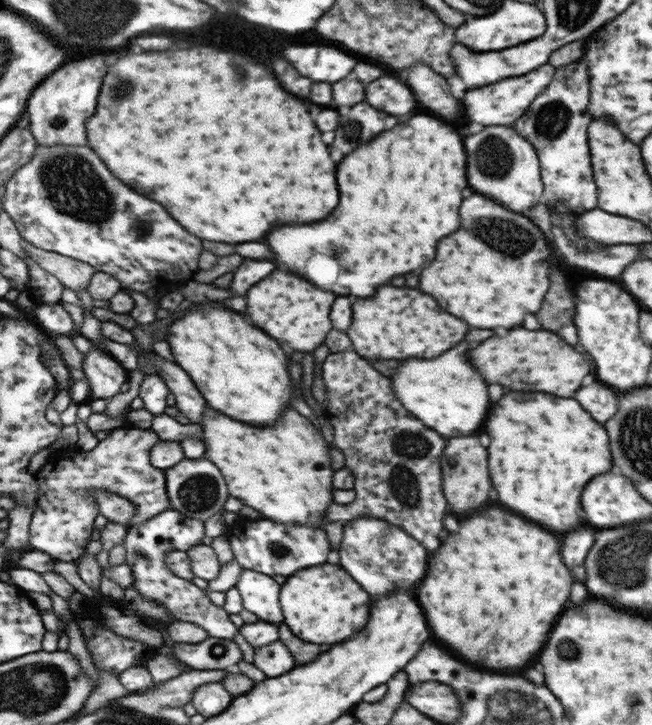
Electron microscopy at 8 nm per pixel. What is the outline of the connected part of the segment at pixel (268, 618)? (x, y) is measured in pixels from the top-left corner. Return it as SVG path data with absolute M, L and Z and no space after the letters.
M242 569L234 587L238 590L242 608L255 614L258 621L268 624L281 622L281 610L277 604L279 584L273 577Z

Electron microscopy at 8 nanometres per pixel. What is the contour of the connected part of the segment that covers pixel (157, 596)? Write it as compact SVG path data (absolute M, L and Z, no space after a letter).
M172 508L135 529L129 529L123 546L127 552L126 564L131 568L134 577L131 587L147 600L166 608L173 622L189 622L201 626L211 637L232 640L238 628L230 622L229 614L211 602L207 590L201 589L193 581L175 575L166 564L169 554L177 550L188 552L201 544L205 535L205 523Z

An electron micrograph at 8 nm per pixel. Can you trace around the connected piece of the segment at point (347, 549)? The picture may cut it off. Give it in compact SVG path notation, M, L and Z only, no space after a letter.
M362 517L347 522L339 544L339 566L343 566L343 570L347 570L371 598L381 598L395 590L411 590L427 572L427 554L409 536L401 528L380 519Z

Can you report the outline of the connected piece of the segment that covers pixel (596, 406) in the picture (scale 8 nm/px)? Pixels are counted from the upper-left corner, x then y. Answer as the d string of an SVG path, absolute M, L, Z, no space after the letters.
M597 382L583 386L583 390L579 390L579 394L575 394L575 400L583 402L583 406L587 406L587 412L595 414L595 418L599 418L599 422L607 422L617 412L615 394Z

